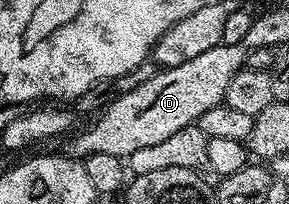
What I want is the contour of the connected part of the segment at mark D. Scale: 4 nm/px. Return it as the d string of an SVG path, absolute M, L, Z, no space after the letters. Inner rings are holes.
M221 43L210 47L210 51L197 55L195 59L186 59L186 63L182 63L178 67L173 69L161 68L156 71L160 73L146 78L141 85L126 90L121 97L114 98L105 107L104 114L89 129L82 133L80 133L81 131L75 132L72 136L69 136L63 142L63 144L65 143L64 149L62 149L63 156L83 159L90 155L114 155L126 159L142 147L154 147L154 143L162 143L162 139L170 139L170 135L174 135L174 131L182 131L187 125L197 124L200 116L223 102L226 87L230 87L230 79L234 79L234 75L238 75L238 71L247 66L248 56L252 48L253 46L248 43L242 45Z

